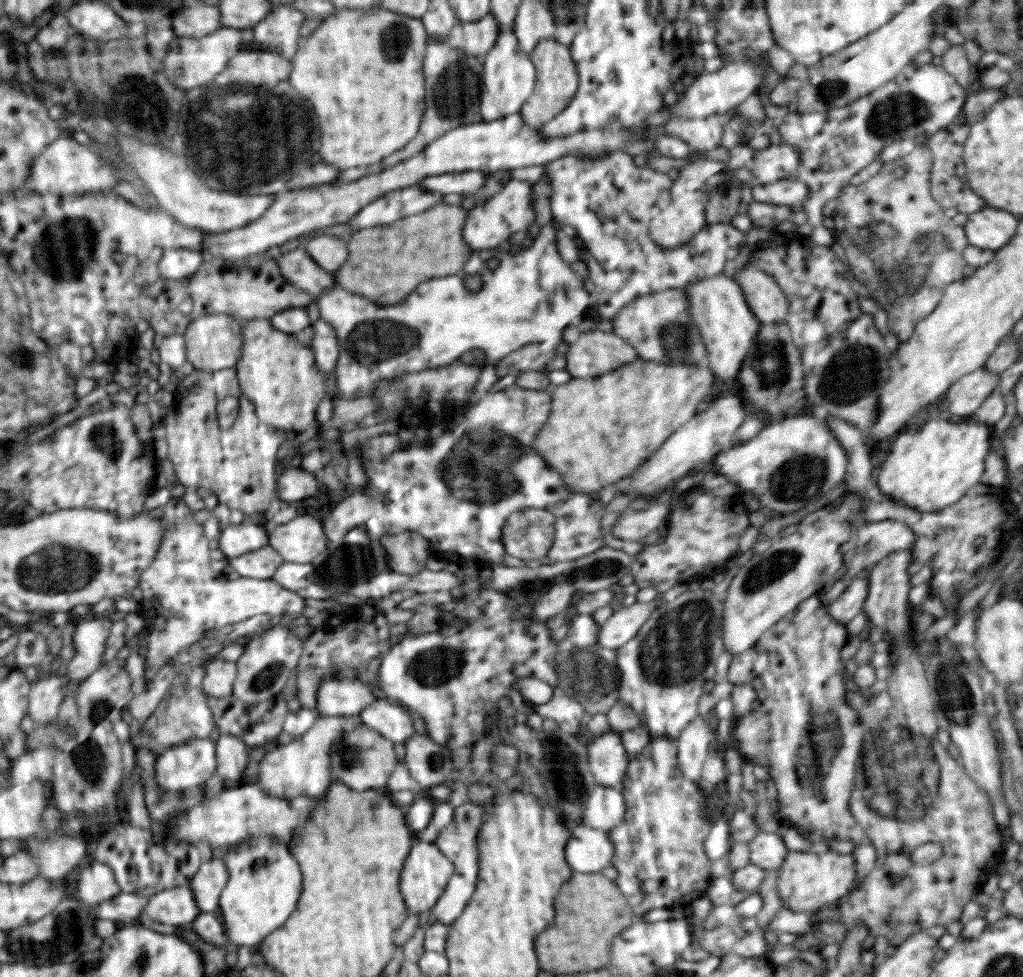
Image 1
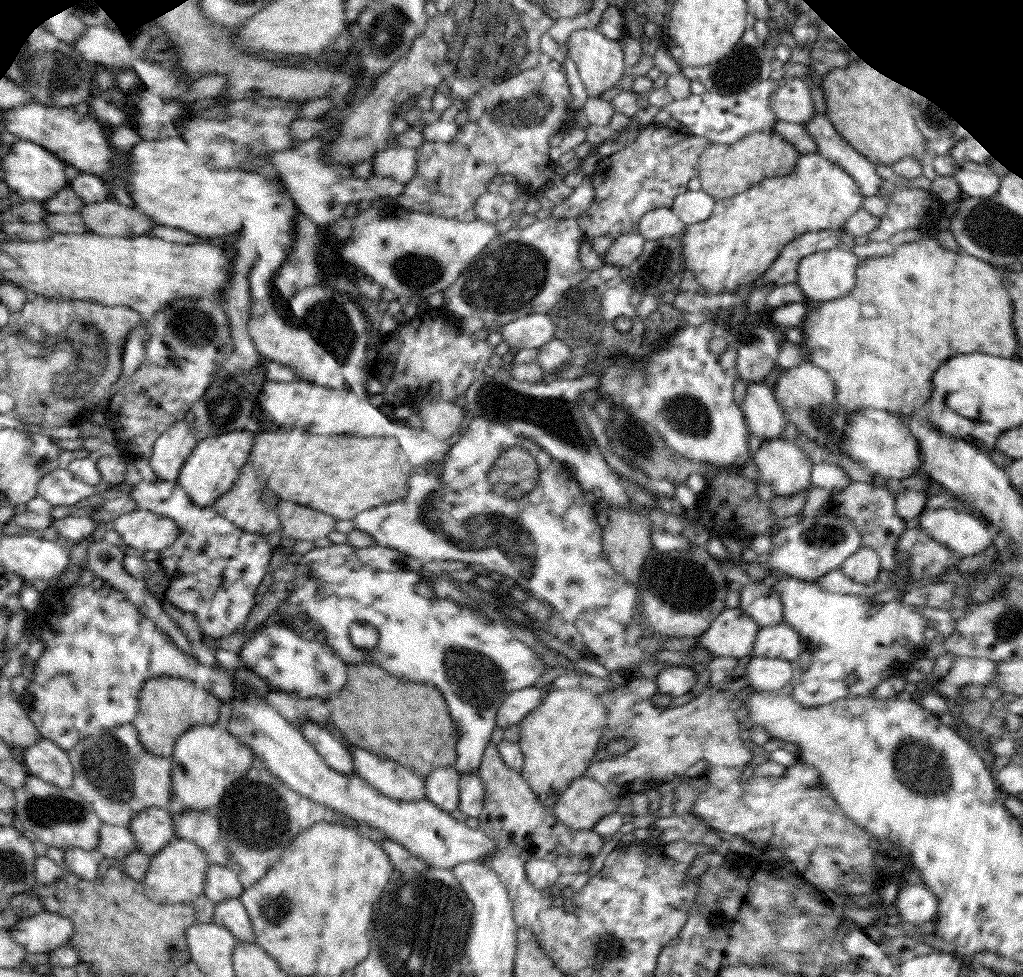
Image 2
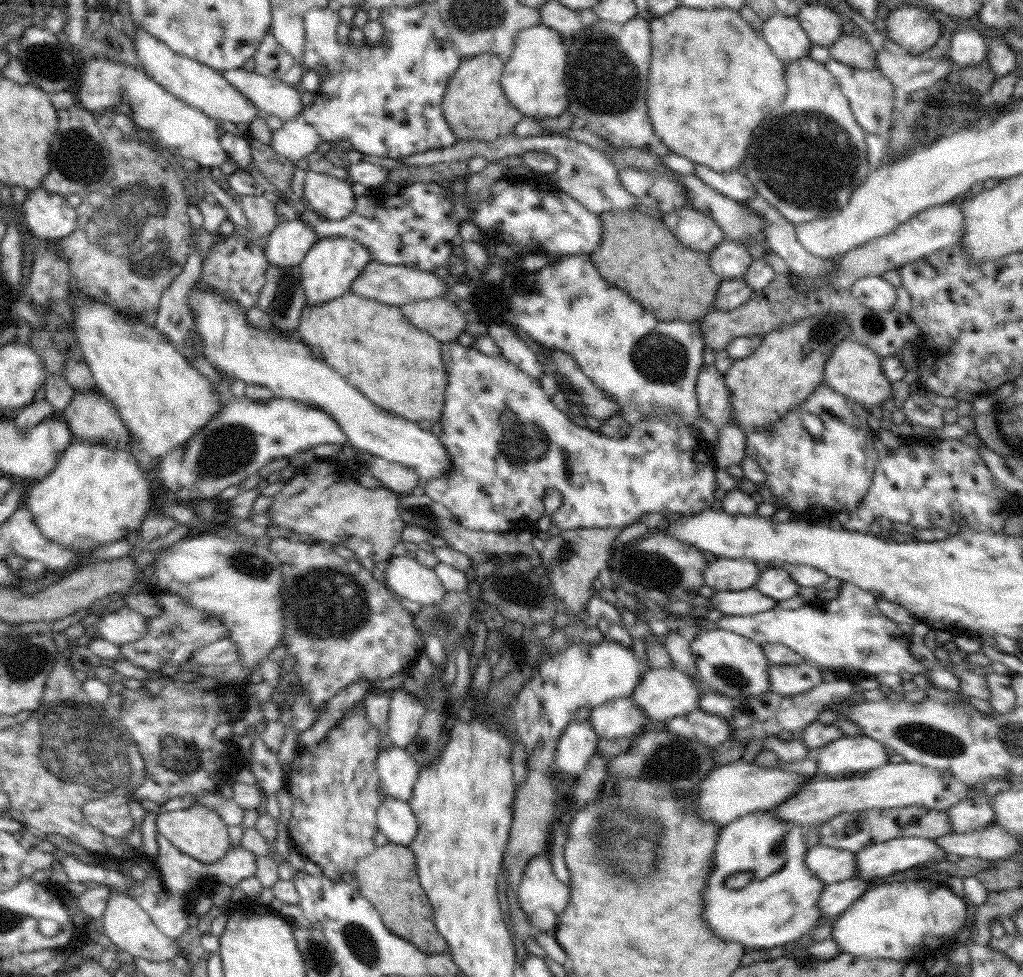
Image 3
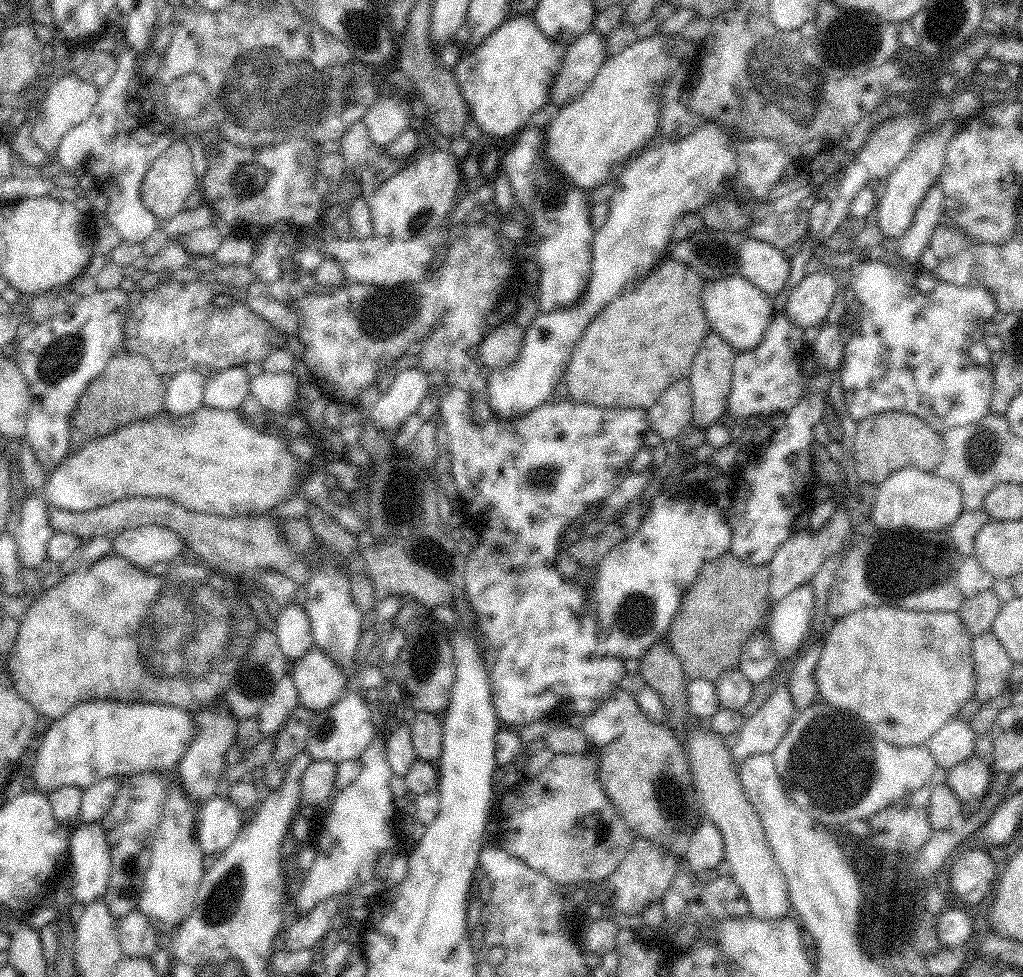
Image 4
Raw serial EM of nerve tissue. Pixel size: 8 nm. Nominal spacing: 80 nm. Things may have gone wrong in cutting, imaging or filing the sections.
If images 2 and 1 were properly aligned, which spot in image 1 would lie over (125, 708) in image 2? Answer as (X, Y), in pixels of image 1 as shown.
(580, 48)

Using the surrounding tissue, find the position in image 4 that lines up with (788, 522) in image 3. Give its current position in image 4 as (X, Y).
(487, 788)

